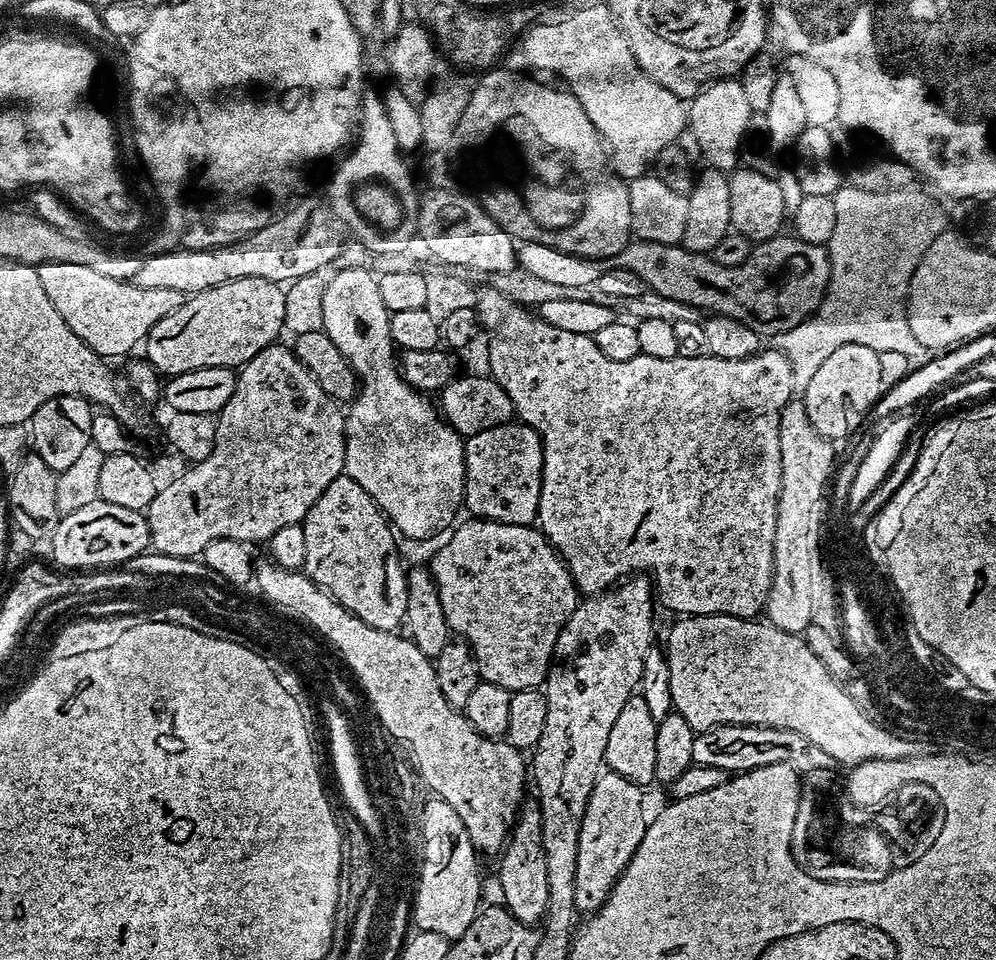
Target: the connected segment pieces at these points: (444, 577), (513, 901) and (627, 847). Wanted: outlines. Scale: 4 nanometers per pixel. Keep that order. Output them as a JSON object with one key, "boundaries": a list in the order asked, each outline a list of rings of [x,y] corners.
{"boundaries":[[[[468,518],[465,524],[459,524],[447,533],[448,541],[433,554],[430,565],[448,631],[455,635],[457,632],[457,637],[467,644],[483,683],[502,686],[511,693],[539,689],[548,678],[558,634],[578,603],[570,570],[539,527],[479,518]]],[[[528,798],[521,803],[520,811],[512,821],[512,830],[508,833],[508,839],[498,859],[500,859],[498,875],[505,895],[503,907],[523,924],[539,925],[543,921],[548,901],[548,883],[546,854],[542,846],[542,814],[535,799]]],[[[607,770],[601,771],[594,782],[594,790],[590,794],[590,802],[586,802],[586,814],[582,818],[582,830],[578,834],[578,866],[574,870],[574,902],[580,914],[597,912],[606,902],[610,890],[618,882],[634,856],[634,850],[642,842],[649,821],[644,820],[644,796],[641,785],[622,778],[622,774],[614,774]]]]}

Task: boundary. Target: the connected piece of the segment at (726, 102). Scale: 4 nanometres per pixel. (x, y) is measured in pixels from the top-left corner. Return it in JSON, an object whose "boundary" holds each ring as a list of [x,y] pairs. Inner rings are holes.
{"boundary":[[[725,78],[705,84],[698,95],[691,97],[687,109],[687,128],[694,130],[694,138],[702,149],[703,163],[708,163],[705,165],[709,169],[719,170],[725,174],[731,173],[741,163],[740,147],[743,146],[744,135],[747,134],[748,127],[754,119],[750,101],[746,99],[739,79]]]}

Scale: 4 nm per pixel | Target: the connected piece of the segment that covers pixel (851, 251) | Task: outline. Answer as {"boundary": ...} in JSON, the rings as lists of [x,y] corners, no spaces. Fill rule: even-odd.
{"boundary":[[[841,186],[832,197],[838,222],[834,222],[834,232],[826,245],[831,278],[823,301],[798,326],[772,338],[773,349],[781,352],[790,366],[791,388],[795,395],[803,395],[806,387],[810,386],[815,371],[841,346],[865,346],[879,354],[882,393],[888,392],[908,375],[912,368],[909,358],[916,358],[920,362],[927,357],[928,350],[918,342],[914,334],[910,334],[907,318],[908,288],[926,249],[949,227],[950,216],[938,201],[931,200],[924,192],[911,192],[910,189],[905,186],[887,192],[871,192]]]}

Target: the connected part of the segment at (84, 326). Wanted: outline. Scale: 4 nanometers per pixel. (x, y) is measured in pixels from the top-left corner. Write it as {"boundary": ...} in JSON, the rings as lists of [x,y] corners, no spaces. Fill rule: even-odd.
{"boundary":[[[66,262],[41,264],[36,273],[38,282],[42,282],[42,290],[46,290],[46,298],[50,298],[54,310],[62,314],[62,322],[66,322],[90,350],[105,358],[124,356],[131,348],[139,349],[150,330],[154,330],[162,318],[174,314],[186,299],[182,290],[138,286],[127,280],[106,278],[106,274],[98,274],[87,266],[70,266]]]}

